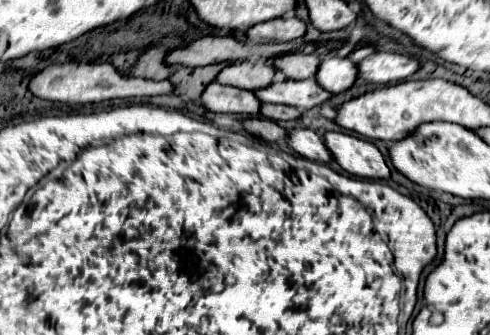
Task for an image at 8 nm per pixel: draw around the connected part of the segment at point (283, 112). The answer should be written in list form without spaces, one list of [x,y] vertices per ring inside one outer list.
[[[262,103],[260,105],[260,115],[270,119],[270,121],[290,121],[300,115],[298,109],[290,105],[272,105],[272,103]]]

